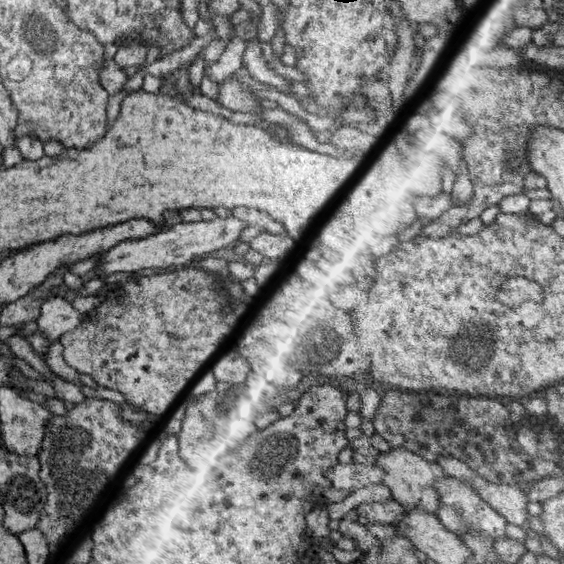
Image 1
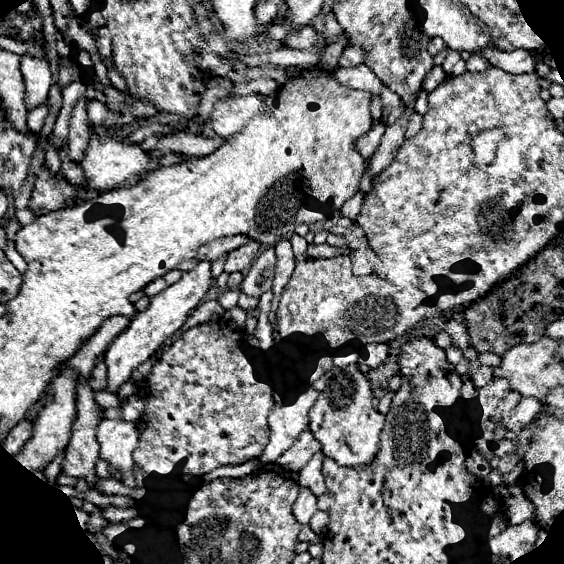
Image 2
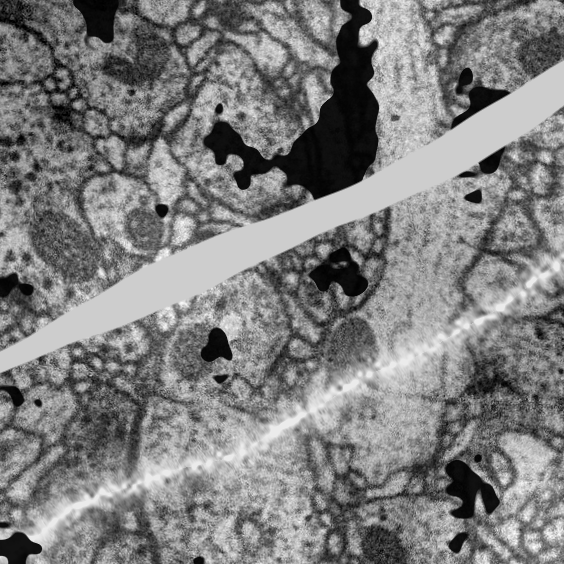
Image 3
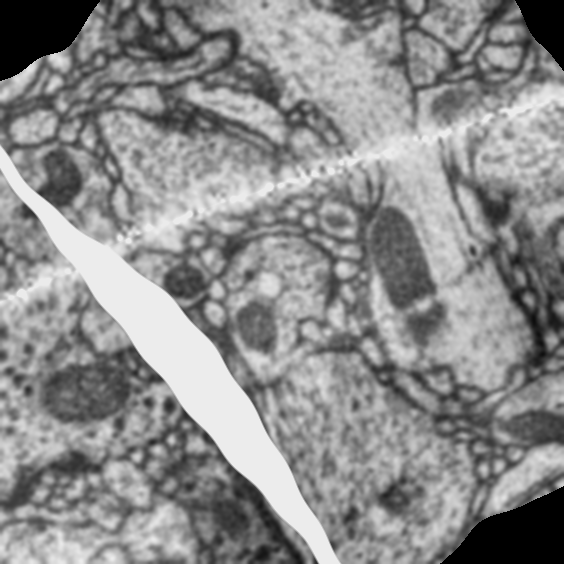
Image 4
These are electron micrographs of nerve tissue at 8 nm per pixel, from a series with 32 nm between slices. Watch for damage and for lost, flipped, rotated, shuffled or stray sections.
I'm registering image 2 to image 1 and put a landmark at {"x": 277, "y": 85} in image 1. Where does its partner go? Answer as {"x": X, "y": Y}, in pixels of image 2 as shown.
{"x": 136, "y": 123}

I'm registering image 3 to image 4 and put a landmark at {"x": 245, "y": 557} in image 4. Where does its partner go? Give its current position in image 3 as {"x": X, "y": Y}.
{"x": 84, "y": 478}

